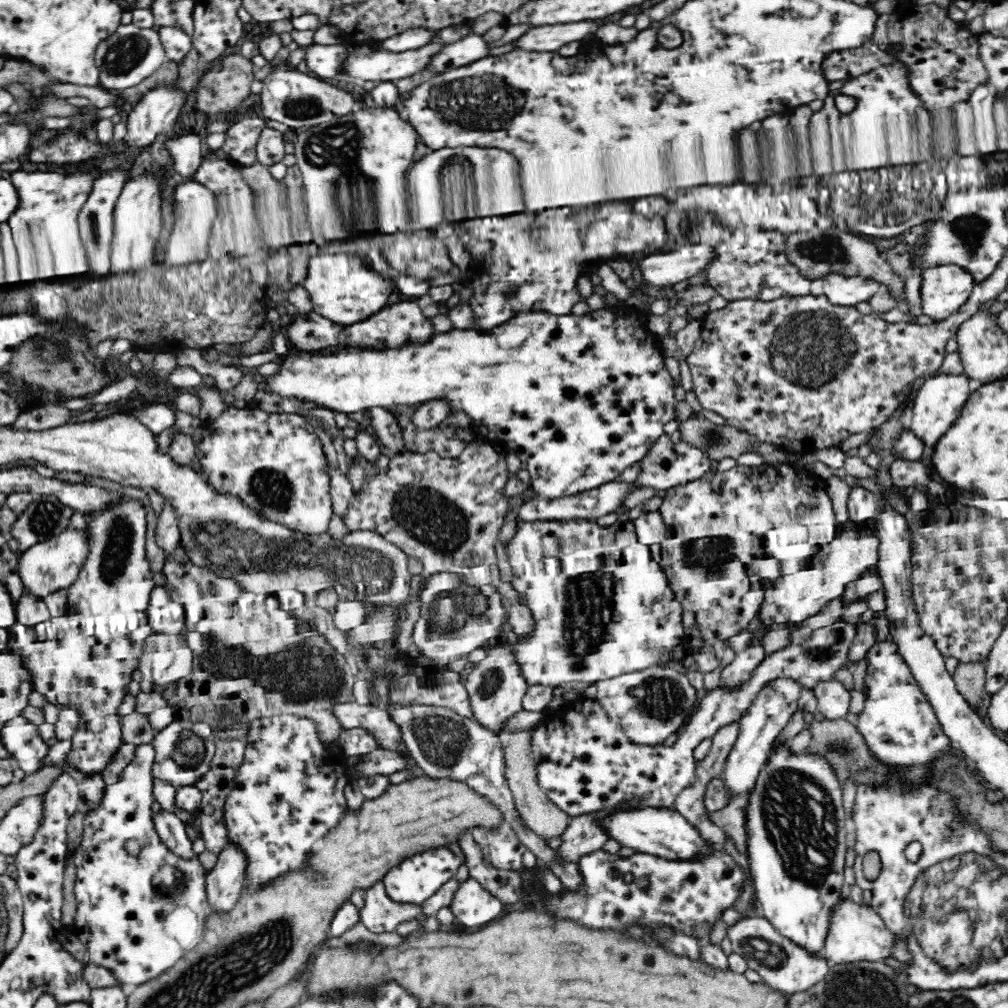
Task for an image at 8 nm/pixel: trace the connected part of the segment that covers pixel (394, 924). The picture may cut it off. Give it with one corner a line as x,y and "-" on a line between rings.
383,879
368,886
359,909
359,920
376,933
396,932
398,925
418,918
420,905
412,902
396,902
388,896

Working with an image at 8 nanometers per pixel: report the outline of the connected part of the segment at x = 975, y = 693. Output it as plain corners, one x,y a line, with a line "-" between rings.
972,660
972,662
961,662
952,674
956,688
973,706
986,694
984,691
986,673
986,660

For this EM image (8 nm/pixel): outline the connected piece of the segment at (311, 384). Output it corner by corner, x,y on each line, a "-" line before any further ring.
610,307
590,310
587,314
574,316
568,314
559,317
550,317
548,314
522,314
521,317
512,318
512,321
496,326
490,330
476,328
470,330
454,329
450,332
438,333
431,344
420,346
420,348
404,348
398,352
374,353
374,352
348,352
311,355
310,353
297,352
295,355
285,356
279,360
280,374
269,380
271,392
282,397
314,401
319,406
324,406
332,411
347,413
354,418
372,406
394,406
400,403
415,403
418,407
420,402
426,402
430,398
445,396
453,406
453,411
463,410
472,420
472,425
488,425
487,436
483,439
488,443
502,442
504,445
519,456
527,464
531,476
532,488
536,497
540,500
556,501
559,498
570,498
586,493
587,490
595,489
607,482
620,481
622,471
626,470
636,461
642,460
647,452
664,435
664,424
674,420
676,412
676,401
674,400
674,388
672,376
667,368
666,358
663,352
656,346
656,338
652,332
648,332
646,326
632,326
632,318
628,318
626,310

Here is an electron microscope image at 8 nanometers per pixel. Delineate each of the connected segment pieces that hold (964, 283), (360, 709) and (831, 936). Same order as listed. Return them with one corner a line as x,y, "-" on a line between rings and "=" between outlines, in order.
962,266
928,267
921,290
924,315
938,322
959,313
970,300
976,284
974,276
=
332,702
328,706
331,716
343,730
364,727
380,738
382,749
404,751
398,728
391,722
384,709
376,705
351,702
=
844,899
839,904
831,932
828,933
826,961
830,966
852,965
855,962
880,964
888,958
894,958
894,946
897,940
895,932
874,909

